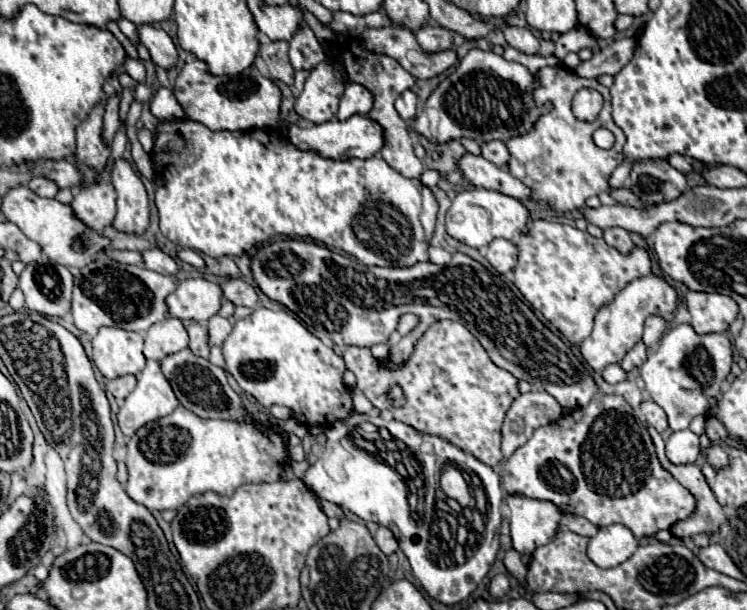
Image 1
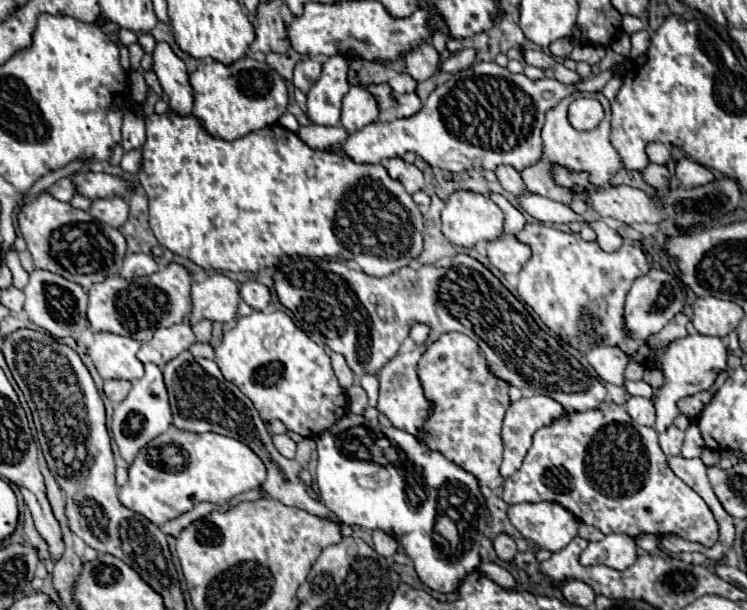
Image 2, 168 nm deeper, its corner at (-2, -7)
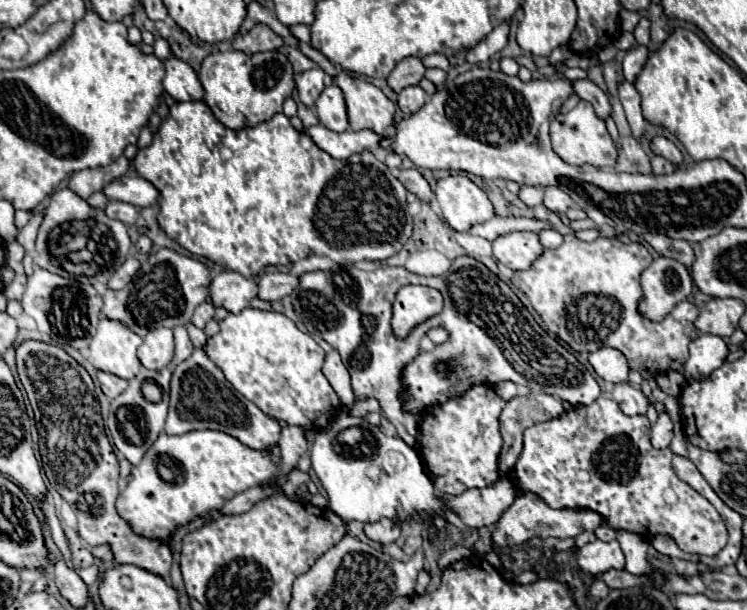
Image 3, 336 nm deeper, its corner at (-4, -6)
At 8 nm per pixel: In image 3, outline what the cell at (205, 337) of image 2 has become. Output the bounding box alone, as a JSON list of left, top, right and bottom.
[192,303,214,329]

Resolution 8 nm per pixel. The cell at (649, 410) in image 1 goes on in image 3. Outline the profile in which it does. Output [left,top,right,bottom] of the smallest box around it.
[612,383,650,417]

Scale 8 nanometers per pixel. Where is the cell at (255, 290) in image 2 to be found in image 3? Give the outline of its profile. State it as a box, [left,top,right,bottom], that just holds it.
[258,273,298,301]

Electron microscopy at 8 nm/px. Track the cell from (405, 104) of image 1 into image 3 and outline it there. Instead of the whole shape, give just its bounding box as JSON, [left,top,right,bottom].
[398,85,428,115]

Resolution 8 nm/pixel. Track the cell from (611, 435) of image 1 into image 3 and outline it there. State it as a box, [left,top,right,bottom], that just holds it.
[514,397,728,555]

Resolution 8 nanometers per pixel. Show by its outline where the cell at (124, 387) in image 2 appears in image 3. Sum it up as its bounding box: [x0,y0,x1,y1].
[98,371,128,399]

